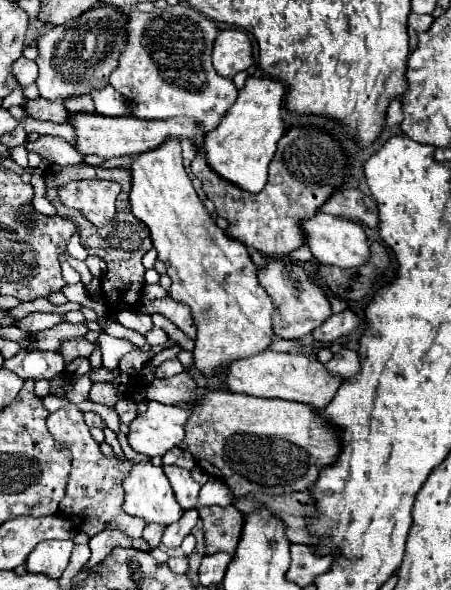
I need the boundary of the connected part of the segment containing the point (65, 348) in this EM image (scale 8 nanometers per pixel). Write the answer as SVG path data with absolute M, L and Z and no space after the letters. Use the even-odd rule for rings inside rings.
M86 337L64 339L64 343L56 349L56 353L60 353L64 357L64 367L68 367L74 359L80 359L80 357L90 359L92 351L94 351L94 343L88 341Z

